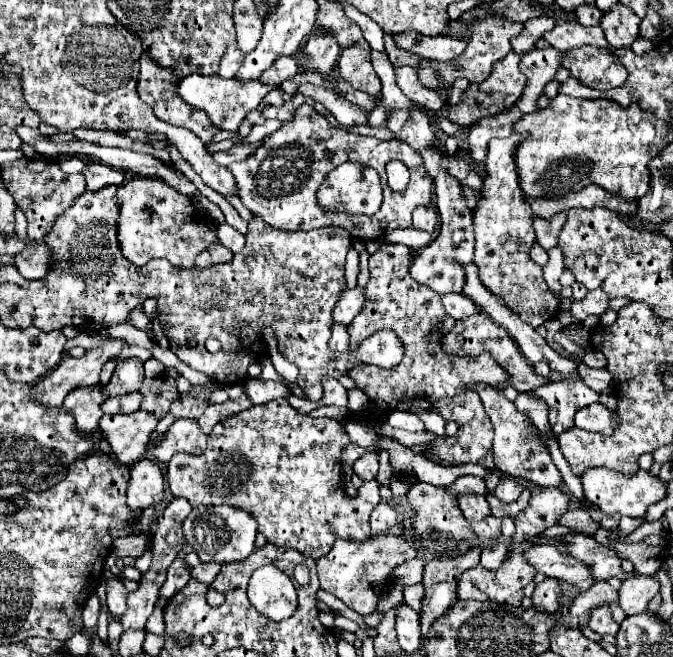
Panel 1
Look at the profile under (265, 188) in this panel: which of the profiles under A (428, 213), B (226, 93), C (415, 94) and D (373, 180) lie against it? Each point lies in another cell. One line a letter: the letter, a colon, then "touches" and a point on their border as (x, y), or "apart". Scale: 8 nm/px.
A: touches (415, 209)
B: apart
C: apart
D: touches (342, 164)

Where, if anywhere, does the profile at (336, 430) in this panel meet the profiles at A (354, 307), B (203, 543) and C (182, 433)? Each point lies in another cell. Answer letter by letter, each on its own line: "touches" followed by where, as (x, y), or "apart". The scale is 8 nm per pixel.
A: apart
B: touches (235, 508)
C: touches (191, 453)

